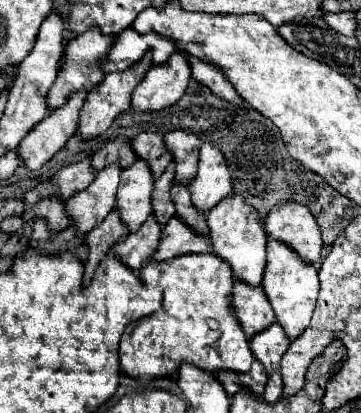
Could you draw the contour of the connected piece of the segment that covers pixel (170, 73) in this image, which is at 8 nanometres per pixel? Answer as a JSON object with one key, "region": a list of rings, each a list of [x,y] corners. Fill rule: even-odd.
{"region":[[[173,53],[169,61],[151,65],[133,93],[131,107],[135,111],[159,111],[171,107],[185,93],[189,79],[191,69],[187,57],[183,57],[181,53]]]}

